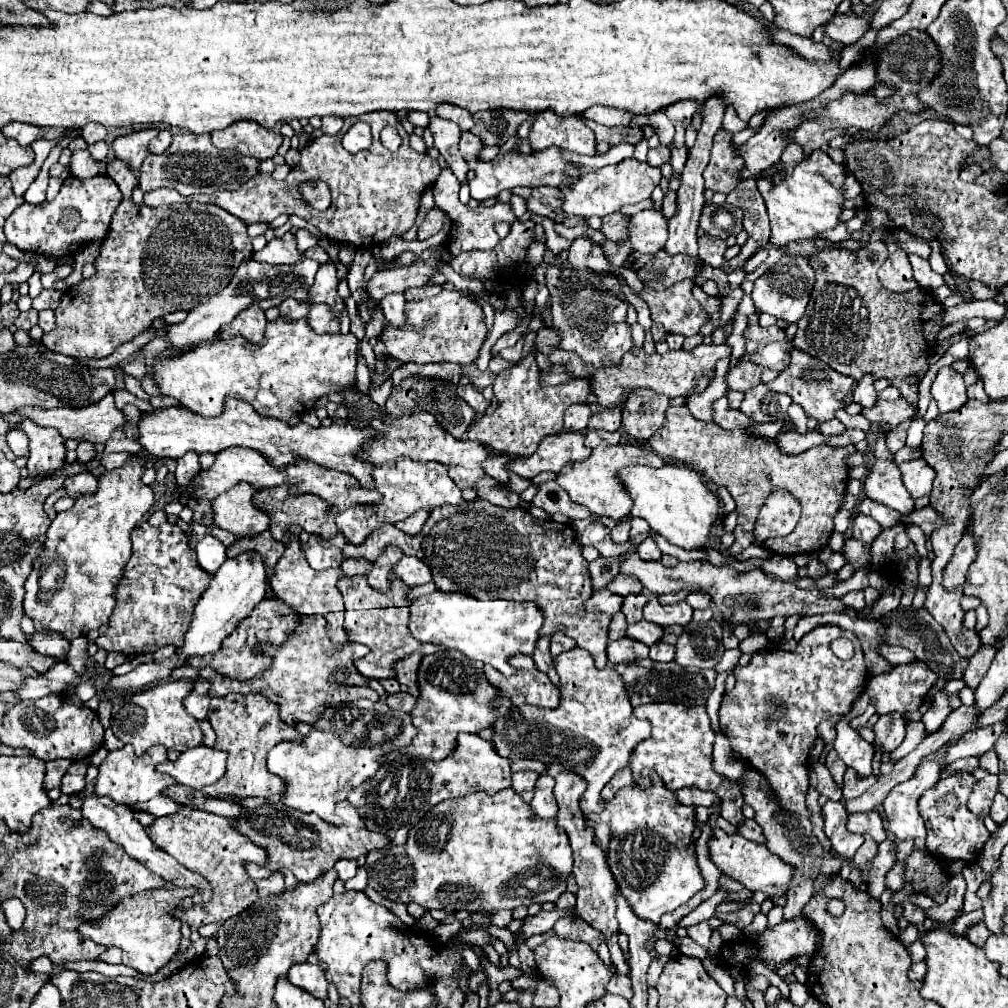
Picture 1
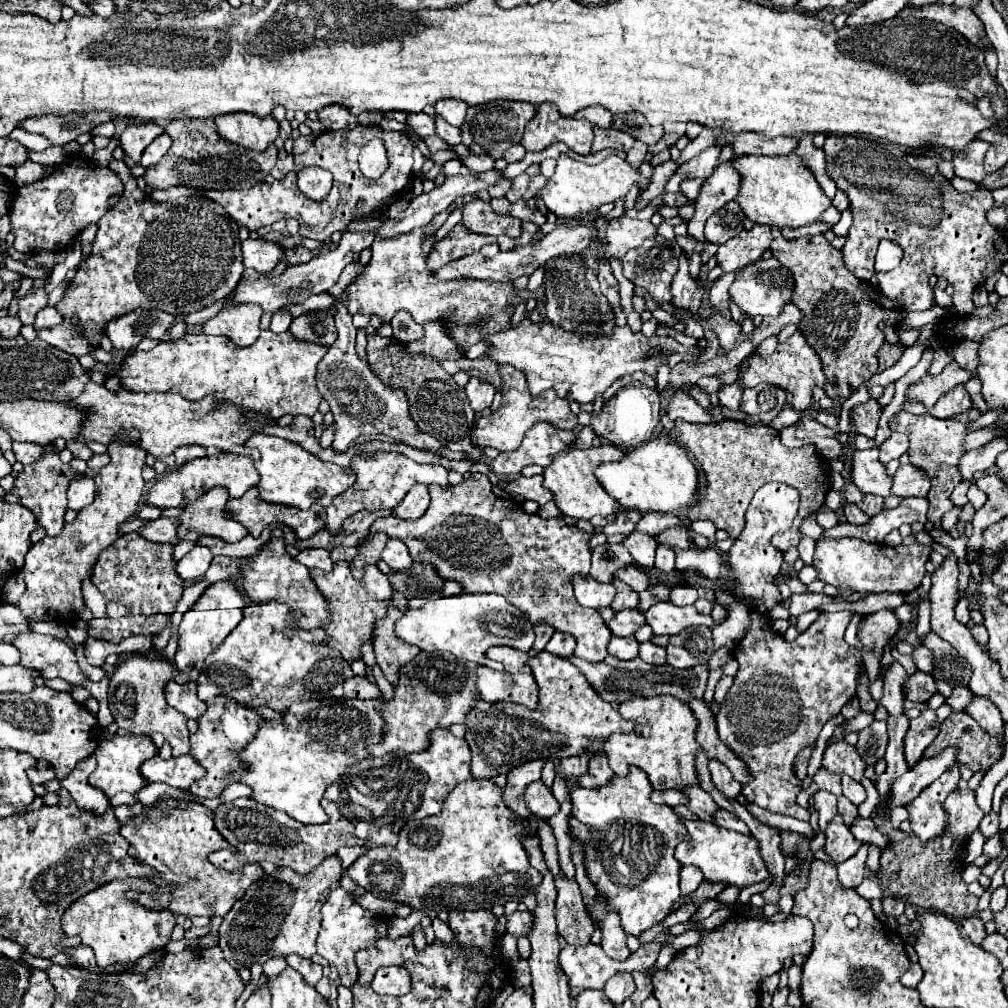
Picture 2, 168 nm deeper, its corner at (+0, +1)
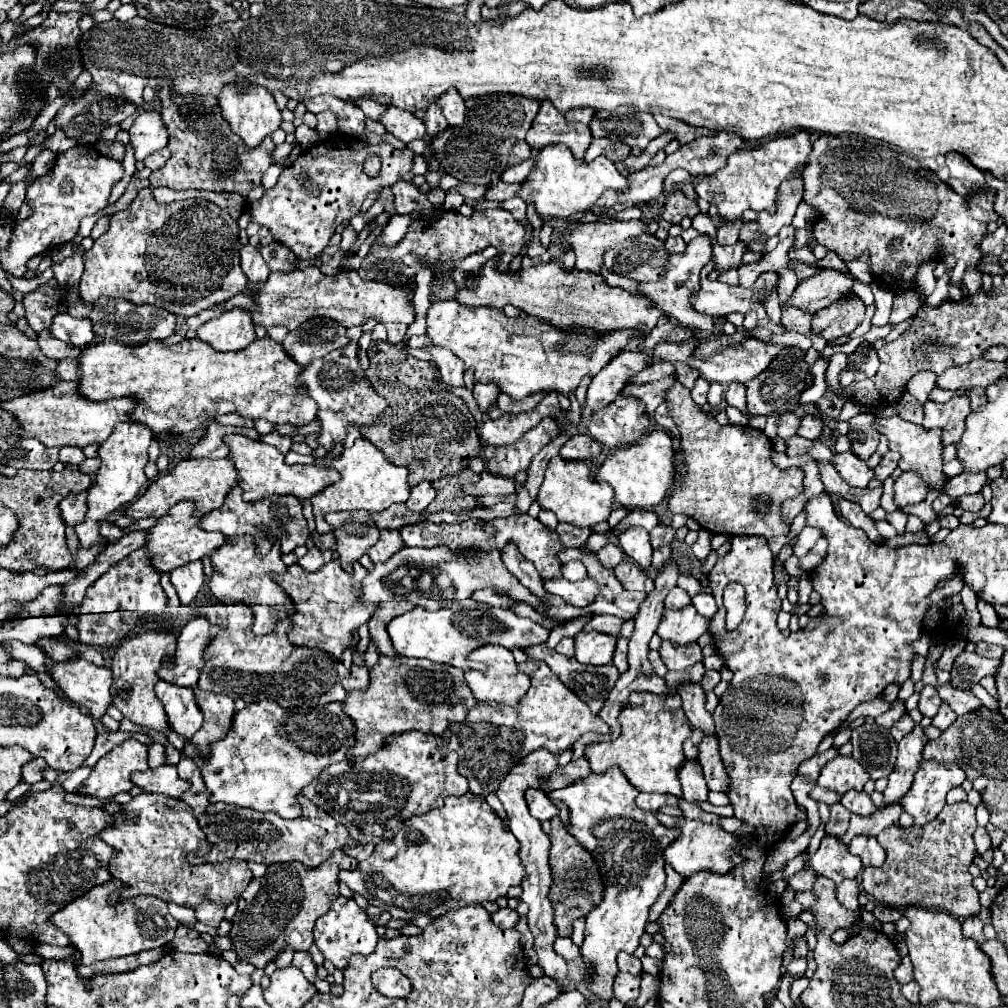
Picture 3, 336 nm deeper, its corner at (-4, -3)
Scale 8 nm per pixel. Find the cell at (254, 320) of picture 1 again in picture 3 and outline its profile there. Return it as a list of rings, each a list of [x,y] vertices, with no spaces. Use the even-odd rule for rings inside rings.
[[[233,307],[225,315],[203,323],[197,329],[197,337],[213,345],[217,351],[241,351],[257,339],[253,317],[241,307]]]

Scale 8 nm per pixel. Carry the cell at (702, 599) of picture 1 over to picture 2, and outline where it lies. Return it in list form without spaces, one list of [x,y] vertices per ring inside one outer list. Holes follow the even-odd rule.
[[[675,585],[671,587],[671,593],[669,593],[669,601],[673,605],[693,605],[697,601],[697,589],[689,587],[689,585]]]

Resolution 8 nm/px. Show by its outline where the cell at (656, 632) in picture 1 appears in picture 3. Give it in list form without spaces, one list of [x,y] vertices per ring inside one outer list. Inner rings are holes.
[[[595,615],[585,627],[583,631],[591,629],[591,631],[599,631],[599,633],[609,633],[609,635],[615,635],[619,637],[621,633],[621,627],[623,627],[625,619],[621,617],[615,617],[615,615]]]

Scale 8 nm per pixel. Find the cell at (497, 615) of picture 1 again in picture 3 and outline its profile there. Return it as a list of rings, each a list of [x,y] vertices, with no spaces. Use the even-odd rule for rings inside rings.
[[[465,599],[455,603],[449,609],[427,611],[423,607],[415,607],[405,615],[395,617],[387,625],[393,647],[403,657],[425,657],[437,663],[447,663],[459,667],[463,671],[475,669],[486,671],[487,667],[481,662],[469,661],[467,655],[481,645],[503,645],[507,649],[527,649],[531,645],[545,643],[549,637],[549,629],[541,627],[531,619],[517,617],[511,609],[503,607],[485,607],[479,601]]]

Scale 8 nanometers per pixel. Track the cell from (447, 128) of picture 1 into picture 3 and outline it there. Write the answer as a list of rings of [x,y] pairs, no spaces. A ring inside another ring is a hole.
[[[389,107],[383,113],[381,123],[385,125],[385,129],[389,133],[393,133],[403,143],[411,143],[415,139],[423,139],[425,133],[427,133],[425,123],[421,119],[417,119],[413,113],[407,113],[407,111],[401,111],[401,109],[395,109],[395,107]]]

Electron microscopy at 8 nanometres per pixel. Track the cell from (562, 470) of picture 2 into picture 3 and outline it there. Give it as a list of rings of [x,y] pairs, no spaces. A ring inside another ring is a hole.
[[[561,455],[553,457],[547,465],[545,481],[539,487],[539,505],[547,511],[553,511],[559,521],[567,521],[579,527],[591,527],[599,521],[607,521],[607,517],[613,511],[614,491],[609,484],[597,481],[595,473],[599,465],[599,459],[567,461]]]

